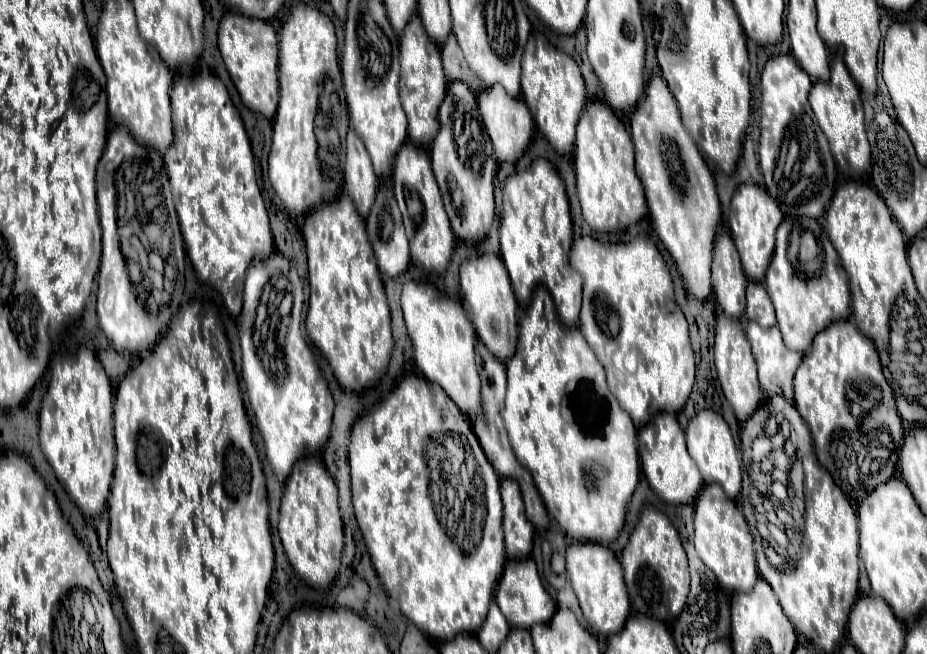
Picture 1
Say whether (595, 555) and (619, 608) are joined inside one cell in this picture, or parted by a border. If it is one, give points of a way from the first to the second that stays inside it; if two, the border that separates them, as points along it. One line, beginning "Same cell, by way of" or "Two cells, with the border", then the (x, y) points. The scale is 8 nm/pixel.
Same cell, by way of (599, 580), (602, 600)

